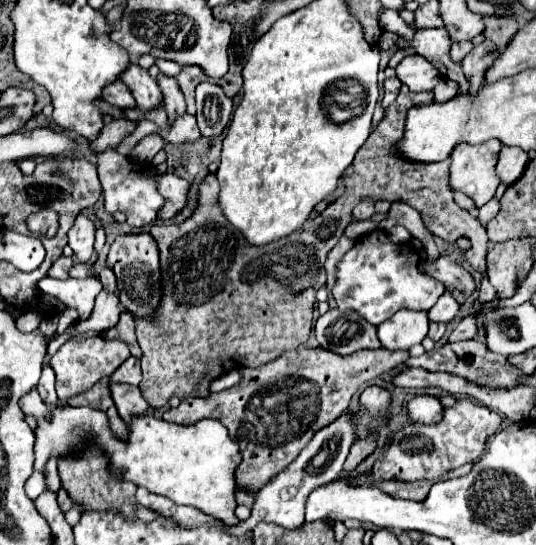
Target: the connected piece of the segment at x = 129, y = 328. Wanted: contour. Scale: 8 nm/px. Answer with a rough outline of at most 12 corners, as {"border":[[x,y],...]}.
{"border":[[121,314],[115,328],[103,332],[105,338],[119,338],[129,344],[135,358],[141,348],[135,338],[135,318]]}

